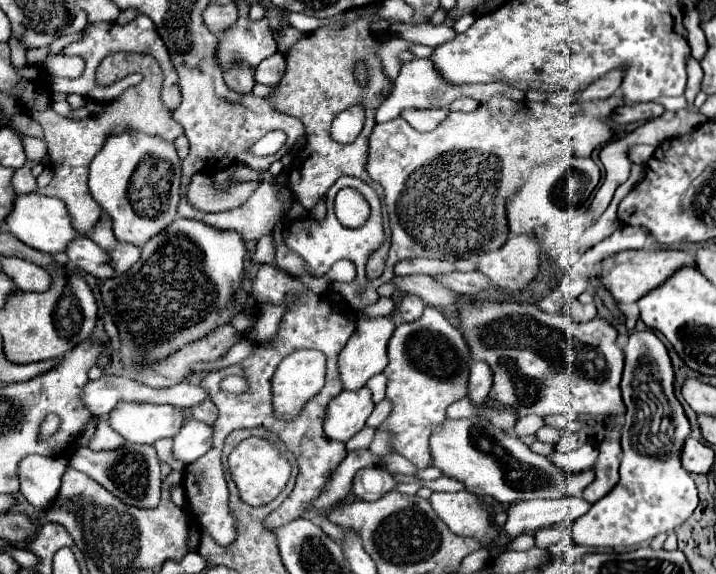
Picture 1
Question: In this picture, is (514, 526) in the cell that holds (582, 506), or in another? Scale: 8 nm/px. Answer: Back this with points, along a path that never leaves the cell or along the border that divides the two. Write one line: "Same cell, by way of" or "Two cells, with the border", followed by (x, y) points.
Same cell, by way of (566, 502), (515, 516)

